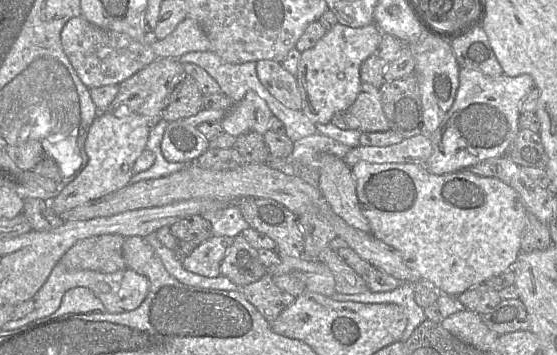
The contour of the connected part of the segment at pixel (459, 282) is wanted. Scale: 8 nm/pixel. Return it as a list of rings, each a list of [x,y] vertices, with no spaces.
[[[360,161],[352,168],[352,173],[356,184],[356,194],[363,216],[370,225],[370,233],[378,240],[393,247],[401,254],[406,265],[417,271],[421,280],[428,280],[445,294],[458,296],[469,288],[485,282],[487,279],[499,275],[511,269],[520,253],[522,233],[526,226],[527,210],[520,195],[503,181],[494,177],[483,177],[473,174],[467,170],[453,172],[443,175],[435,175],[428,172],[425,166],[401,163],[369,163]]]

